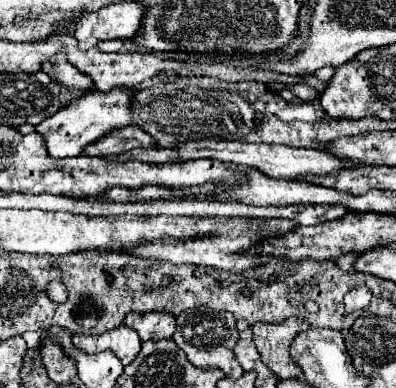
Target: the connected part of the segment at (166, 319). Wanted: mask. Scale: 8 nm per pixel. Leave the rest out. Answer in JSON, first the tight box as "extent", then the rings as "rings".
{"extent":[124,311,174,341],"rings":[[[154,311],[154,313],[128,313],[124,319],[124,325],[134,327],[140,335],[142,341],[148,339],[170,339],[174,333],[174,317],[164,311]]]}

